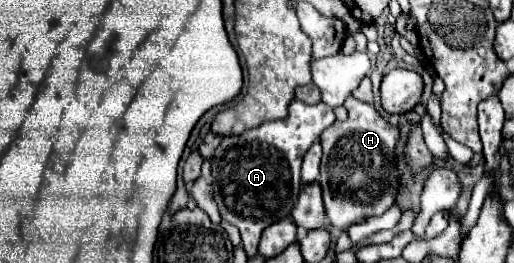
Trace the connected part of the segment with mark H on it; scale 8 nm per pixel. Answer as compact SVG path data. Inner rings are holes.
M349 96L343 106L349 112L347 120L333 122L321 134L323 160L319 178L327 216L331 224L341 230L365 218L381 216L393 206L399 188L395 170L395 142L399 138L399 130L381 118L373 104Z

